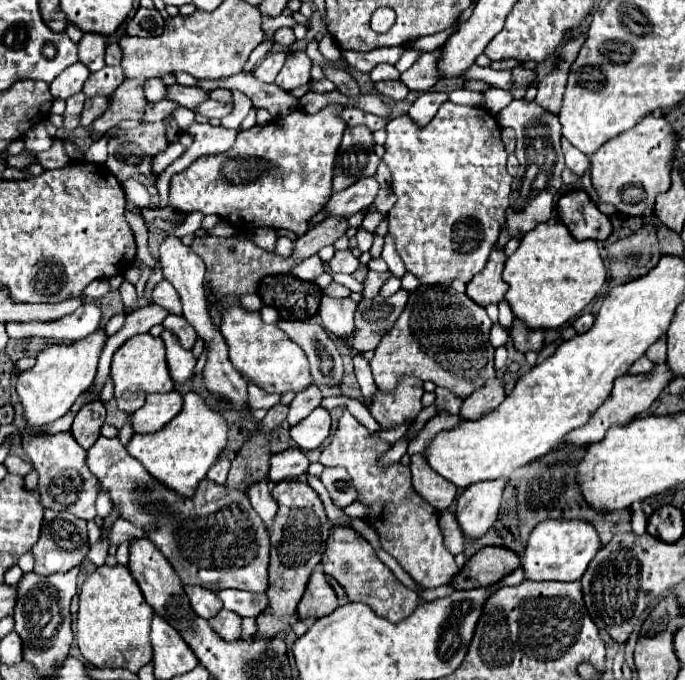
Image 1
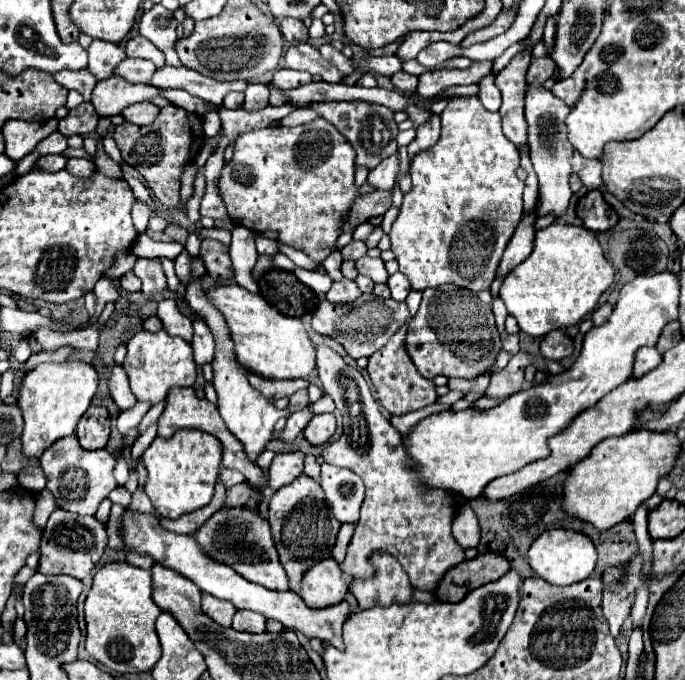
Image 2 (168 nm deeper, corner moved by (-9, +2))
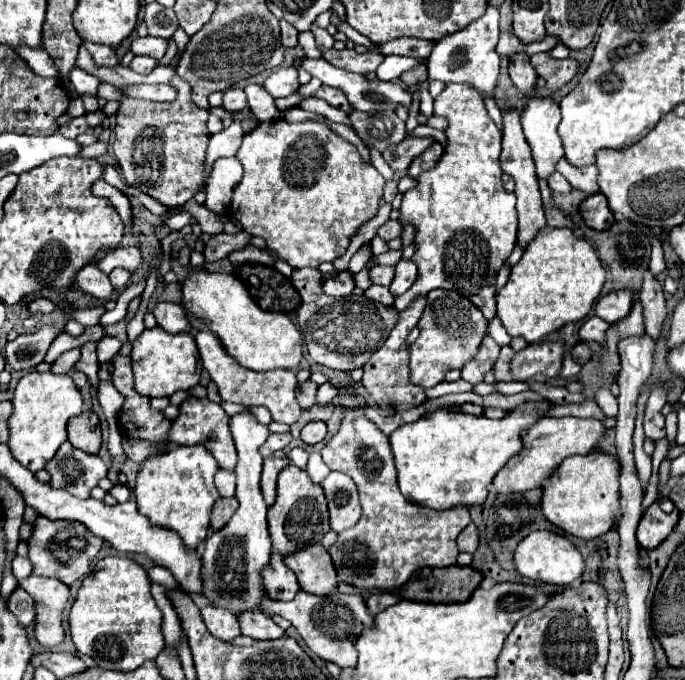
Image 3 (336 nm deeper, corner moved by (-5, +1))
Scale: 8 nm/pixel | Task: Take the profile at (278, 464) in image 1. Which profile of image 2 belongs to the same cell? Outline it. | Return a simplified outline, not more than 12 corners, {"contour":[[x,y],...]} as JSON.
{"contour":[[305,453],[275,455],[267,475],[277,491],[303,473]]}

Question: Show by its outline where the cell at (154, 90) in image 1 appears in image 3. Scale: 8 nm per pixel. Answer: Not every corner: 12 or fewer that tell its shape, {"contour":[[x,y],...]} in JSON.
{"contour":[[135,56],[129,64],[133,72],[147,74],[157,66],[151,56]]}

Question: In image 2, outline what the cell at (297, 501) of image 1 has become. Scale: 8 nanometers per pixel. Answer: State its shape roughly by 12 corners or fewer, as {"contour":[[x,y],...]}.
{"contour":[[305,473],[271,495],[289,591],[331,557],[341,523]]}

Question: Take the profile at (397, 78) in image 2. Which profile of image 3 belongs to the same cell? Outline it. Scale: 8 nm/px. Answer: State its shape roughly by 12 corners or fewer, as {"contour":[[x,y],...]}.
{"contour":[[417,64],[401,74],[401,82],[409,88],[427,80],[427,66]]}

